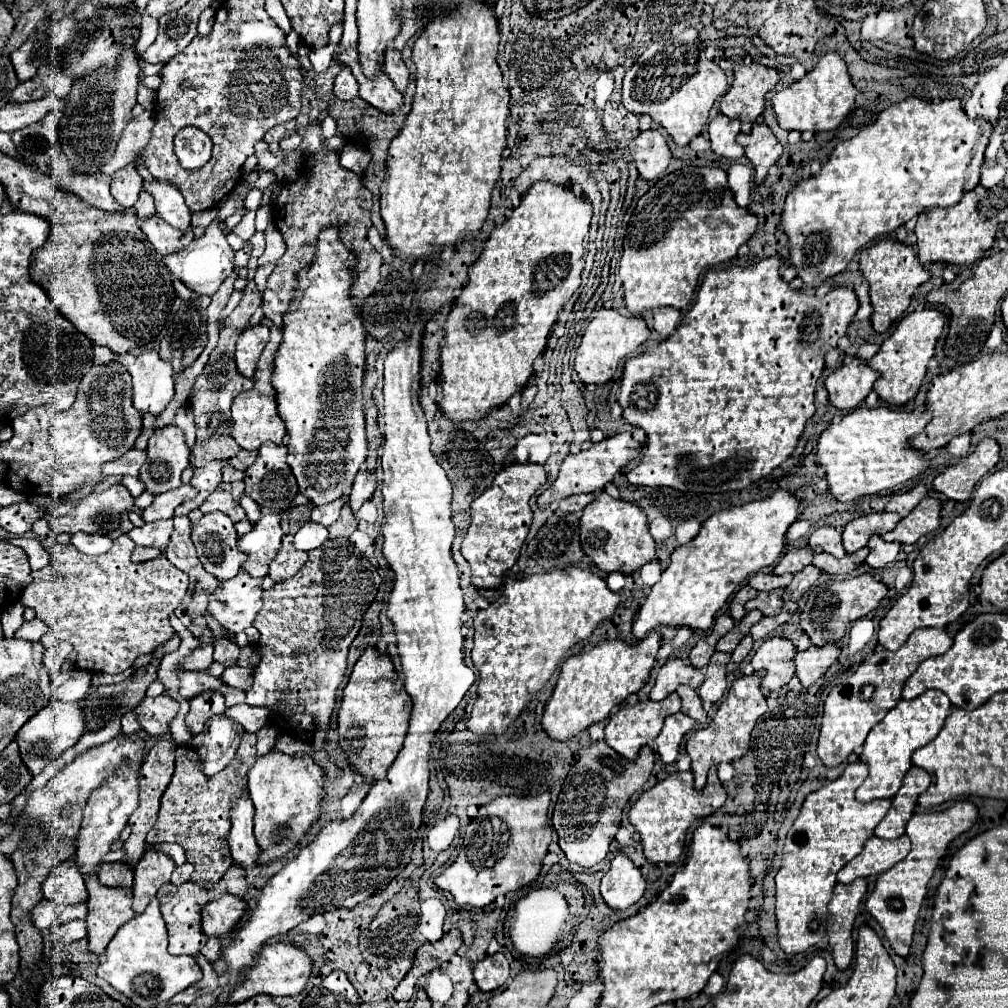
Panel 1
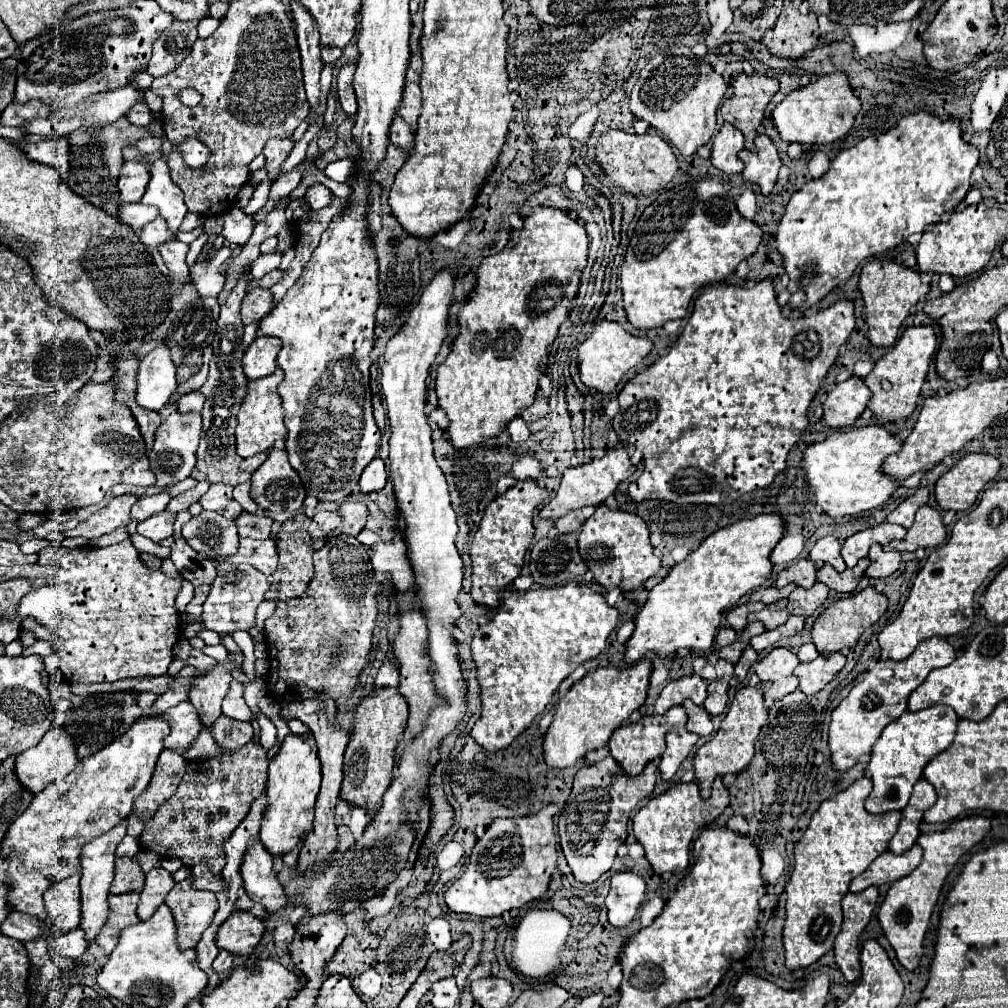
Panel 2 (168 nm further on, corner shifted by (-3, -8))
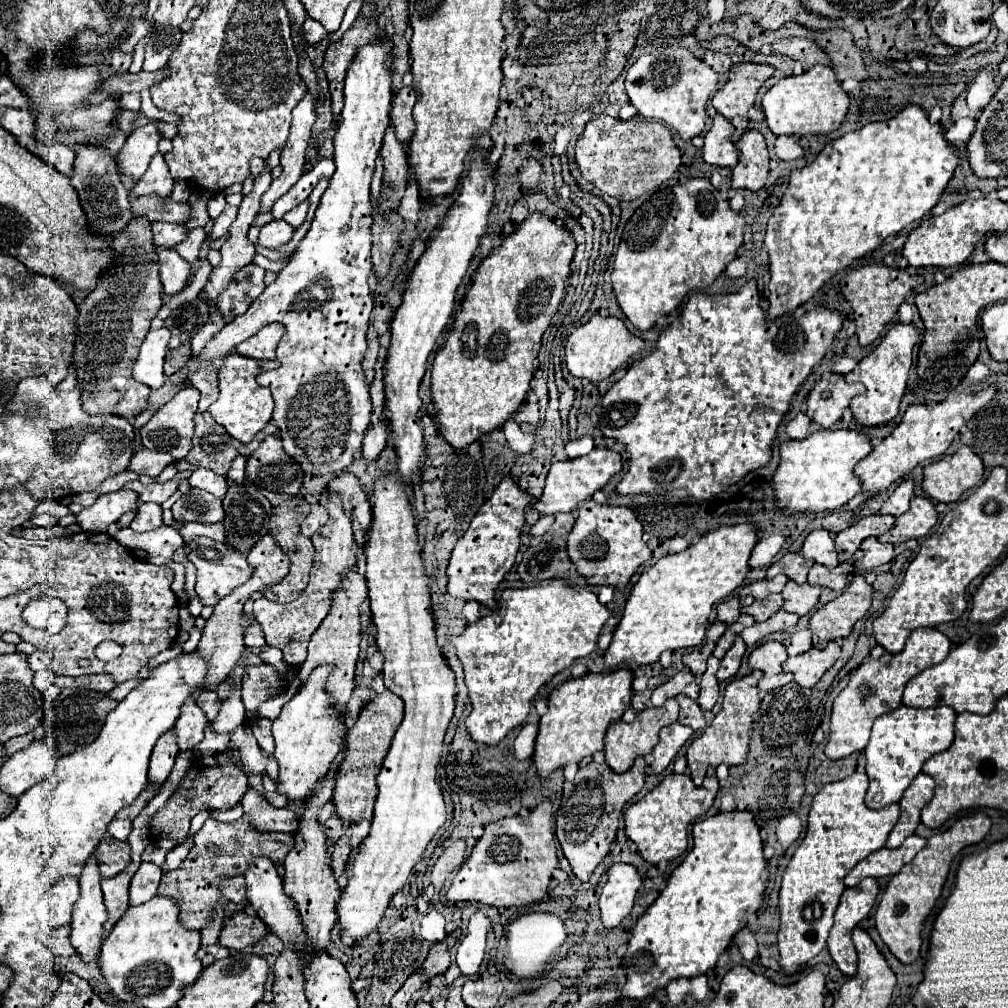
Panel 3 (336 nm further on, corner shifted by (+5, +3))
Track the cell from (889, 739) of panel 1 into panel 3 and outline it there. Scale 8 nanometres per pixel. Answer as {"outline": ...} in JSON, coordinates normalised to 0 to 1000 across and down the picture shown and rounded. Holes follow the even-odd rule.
{"outline":[[[894,698],[868,714],[864,734],[858,742],[862,770],[862,784],[858,788],[860,802],[876,802],[894,794],[902,776],[914,766],[916,756],[926,748],[939,744],[945,736],[947,710],[947,704],[941,700],[900,702]]]}

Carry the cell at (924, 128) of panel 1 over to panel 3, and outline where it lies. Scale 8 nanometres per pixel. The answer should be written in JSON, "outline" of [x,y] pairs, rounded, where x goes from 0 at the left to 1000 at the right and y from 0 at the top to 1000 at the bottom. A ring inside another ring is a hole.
{"outline":[[[904,103],[884,119],[858,123],[856,127],[822,141],[807,163],[785,173],[775,202],[763,216],[759,230],[759,246],[763,250],[765,270],[761,284],[765,317],[805,298],[807,292],[828,270],[868,248],[880,234],[890,232],[900,222],[914,218],[932,200],[951,163],[949,147],[945,147],[936,133],[938,131],[934,123],[924,123],[918,109],[910,103]]]}

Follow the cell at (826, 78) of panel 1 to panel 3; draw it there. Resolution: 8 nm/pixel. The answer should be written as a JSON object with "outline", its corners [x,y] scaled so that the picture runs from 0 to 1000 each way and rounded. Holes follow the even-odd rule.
{"outline":[[[811,63],[801,71],[797,71],[795,75],[775,77],[767,87],[761,89],[755,103],[761,125],[769,135],[775,133],[803,135],[803,133],[822,133],[830,129],[840,113],[842,95],[830,81],[826,67]]]}

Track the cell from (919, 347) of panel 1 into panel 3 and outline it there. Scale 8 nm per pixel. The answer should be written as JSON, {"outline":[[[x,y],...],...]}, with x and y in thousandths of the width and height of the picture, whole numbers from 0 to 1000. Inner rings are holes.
{"outline":[[[888,321],[882,325],[878,335],[872,339],[872,343],[866,349],[862,349],[850,361],[850,365],[838,373],[840,379],[854,379],[860,385],[860,389],[856,393],[848,393],[842,403],[848,417],[854,423],[874,423],[890,413],[894,395],[900,385],[906,343],[910,339],[912,339],[912,327],[906,321]]]}

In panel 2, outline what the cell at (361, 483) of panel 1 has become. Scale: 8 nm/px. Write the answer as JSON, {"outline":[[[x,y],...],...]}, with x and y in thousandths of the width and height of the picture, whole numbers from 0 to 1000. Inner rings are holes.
{"outline":[[[372,453],[364,463],[362,469],[358,471],[358,487],[360,489],[368,489],[368,487],[378,487],[384,479],[384,467],[382,467],[382,459],[378,453]]]}

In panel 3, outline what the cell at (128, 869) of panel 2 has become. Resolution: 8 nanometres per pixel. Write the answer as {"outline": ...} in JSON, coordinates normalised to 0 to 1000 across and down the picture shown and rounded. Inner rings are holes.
{"outline":[[[102,831],[96,839],[96,855],[102,871],[112,871],[130,857],[130,841],[126,835]]]}

